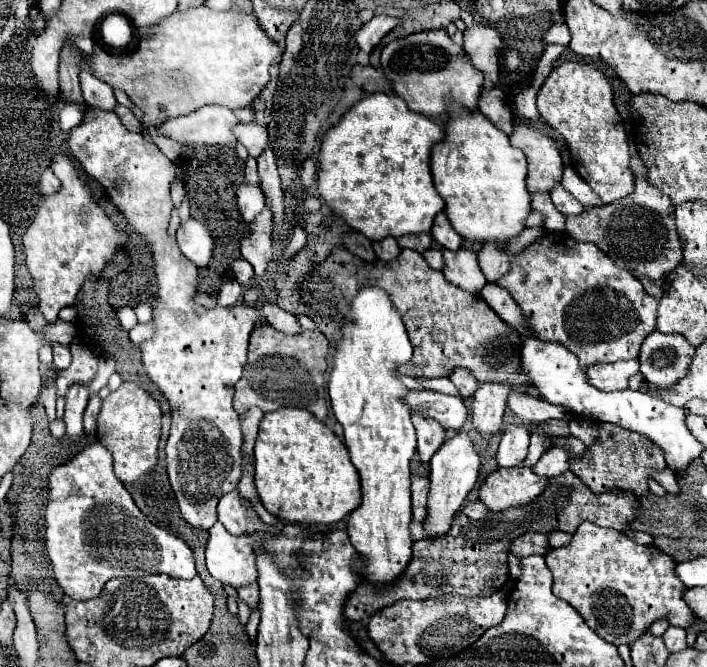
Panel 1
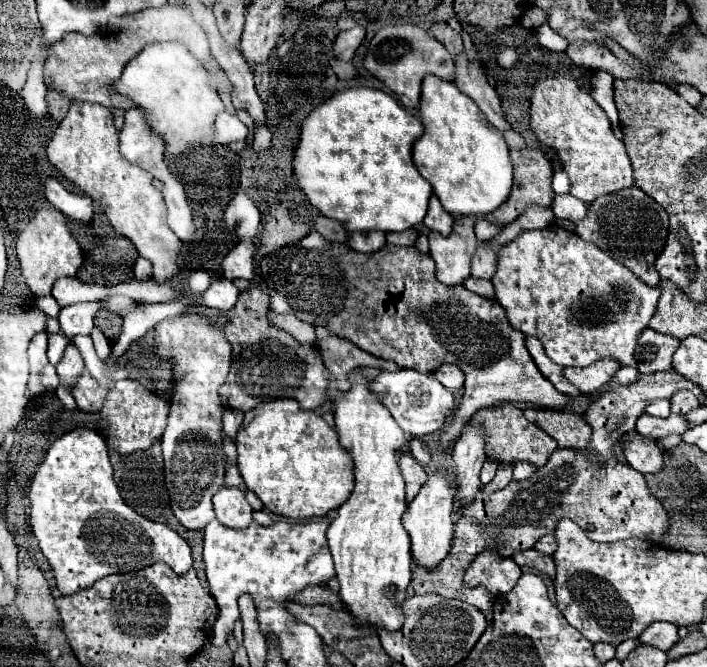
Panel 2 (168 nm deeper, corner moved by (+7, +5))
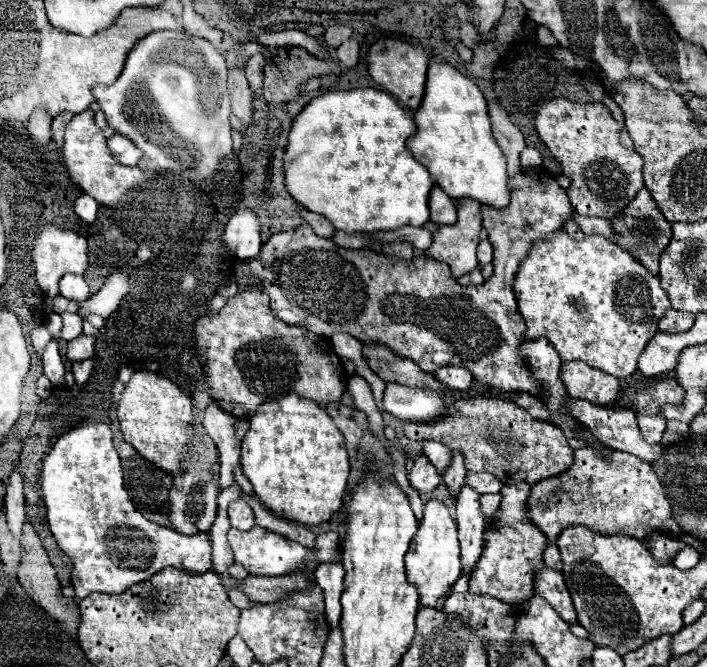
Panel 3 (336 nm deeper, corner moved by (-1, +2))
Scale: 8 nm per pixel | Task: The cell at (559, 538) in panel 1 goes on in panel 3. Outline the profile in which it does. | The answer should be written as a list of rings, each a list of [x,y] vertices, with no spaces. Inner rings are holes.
[[[550,544],[546,550],[544,550],[544,564],[550,566],[550,568],[556,568],[560,570],[562,568],[562,558],[560,558],[560,550],[556,544]]]

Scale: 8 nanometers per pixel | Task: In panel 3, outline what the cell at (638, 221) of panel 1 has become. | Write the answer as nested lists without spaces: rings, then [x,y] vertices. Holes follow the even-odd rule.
[[[642,188],[634,196],[634,200],[624,208],[624,212],[618,212],[610,220],[610,224],[614,230],[614,242],[622,250],[630,252],[650,274],[658,276],[658,260],[660,260],[660,254],[666,250],[666,246],[672,240],[672,228],[670,228],[670,222],[664,218],[664,214],[658,210],[650,192],[646,188]]]

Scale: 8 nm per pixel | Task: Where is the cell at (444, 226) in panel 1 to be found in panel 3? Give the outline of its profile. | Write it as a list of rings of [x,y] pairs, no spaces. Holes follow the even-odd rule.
[[[440,186],[432,188],[430,194],[430,220],[438,226],[452,226],[456,224],[456,204],[452,198],[444,196]]]

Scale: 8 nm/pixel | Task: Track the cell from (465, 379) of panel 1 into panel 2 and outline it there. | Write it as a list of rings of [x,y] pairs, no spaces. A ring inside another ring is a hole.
[[[450,363],[440,365],[434,371],[434,377],[450,391],[460,391],[464,387],[464,373],[456,365],[450,365]]]

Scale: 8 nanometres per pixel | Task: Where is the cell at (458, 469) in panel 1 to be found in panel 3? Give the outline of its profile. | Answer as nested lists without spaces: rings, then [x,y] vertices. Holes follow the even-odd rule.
[[[440,500],[424,502],[424,516],[406,554],[406,572],[408,580],[412,580],[412,584],[416,584],[418,588],[422,606],[438,606],[438,600],[448,596],[448,588],[462,574],[458,528],[444,502]]]

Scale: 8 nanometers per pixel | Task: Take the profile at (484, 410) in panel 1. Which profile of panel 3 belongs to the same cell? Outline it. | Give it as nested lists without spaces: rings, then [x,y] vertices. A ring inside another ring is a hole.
[[[464,484],[456,496],[456,524],[462,548],[462,570],[470,570],[484,550],[486,518],[480,506],[480,492]]]

